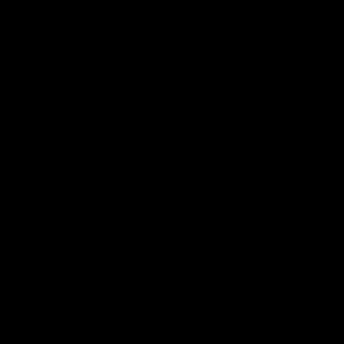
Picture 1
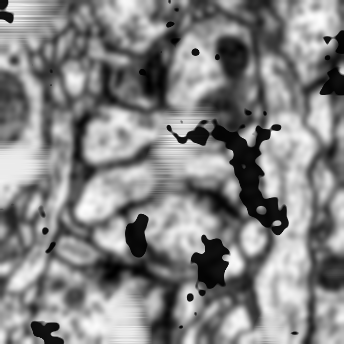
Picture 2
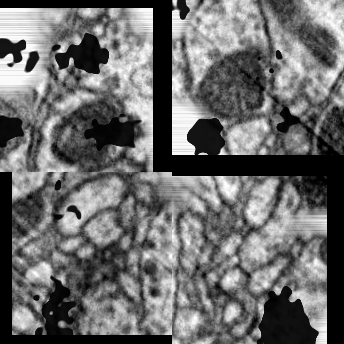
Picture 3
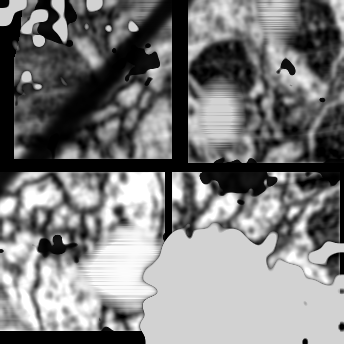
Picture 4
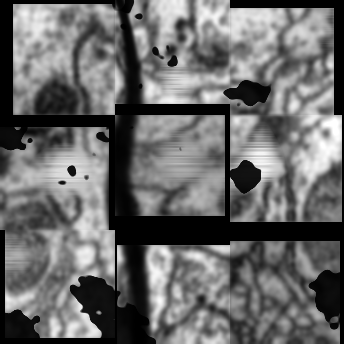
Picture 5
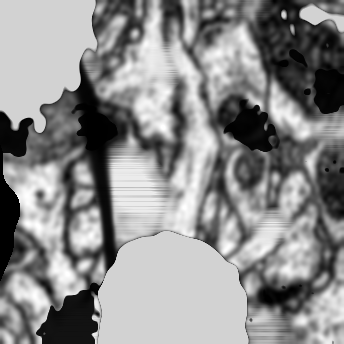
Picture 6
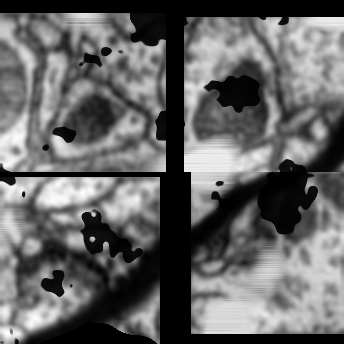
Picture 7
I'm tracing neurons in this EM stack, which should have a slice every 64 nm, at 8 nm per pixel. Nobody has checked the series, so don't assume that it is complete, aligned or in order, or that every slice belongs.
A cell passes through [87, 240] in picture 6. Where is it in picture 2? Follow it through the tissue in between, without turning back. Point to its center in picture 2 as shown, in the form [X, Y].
[108, 192]

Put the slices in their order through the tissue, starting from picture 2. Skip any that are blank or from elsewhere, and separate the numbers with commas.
2, 5, 7, 3, 4, 6

